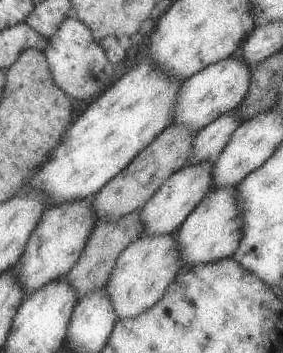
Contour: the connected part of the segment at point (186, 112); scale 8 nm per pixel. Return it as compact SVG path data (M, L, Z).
M228 57L184 80L174 109L175 122L189 126L197 132L222 116L225 112L242 104L250 90L251 67L242 57Z

